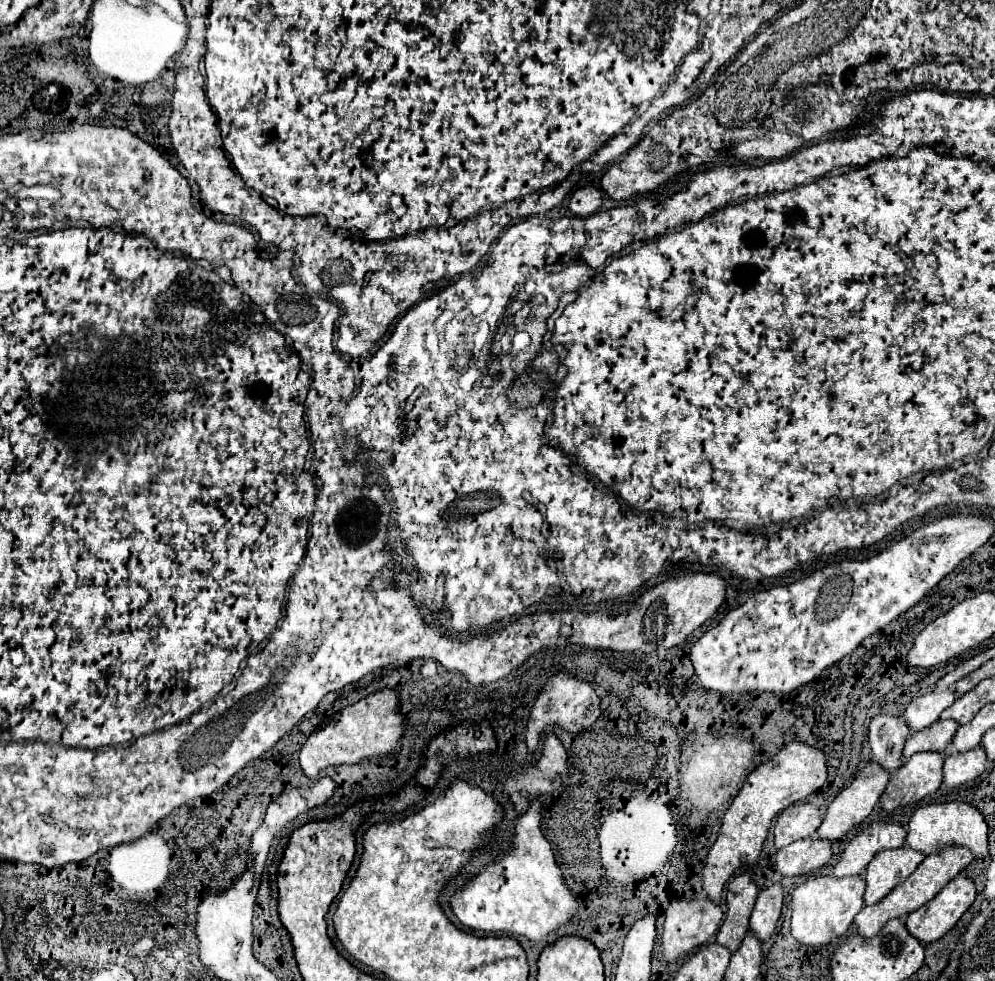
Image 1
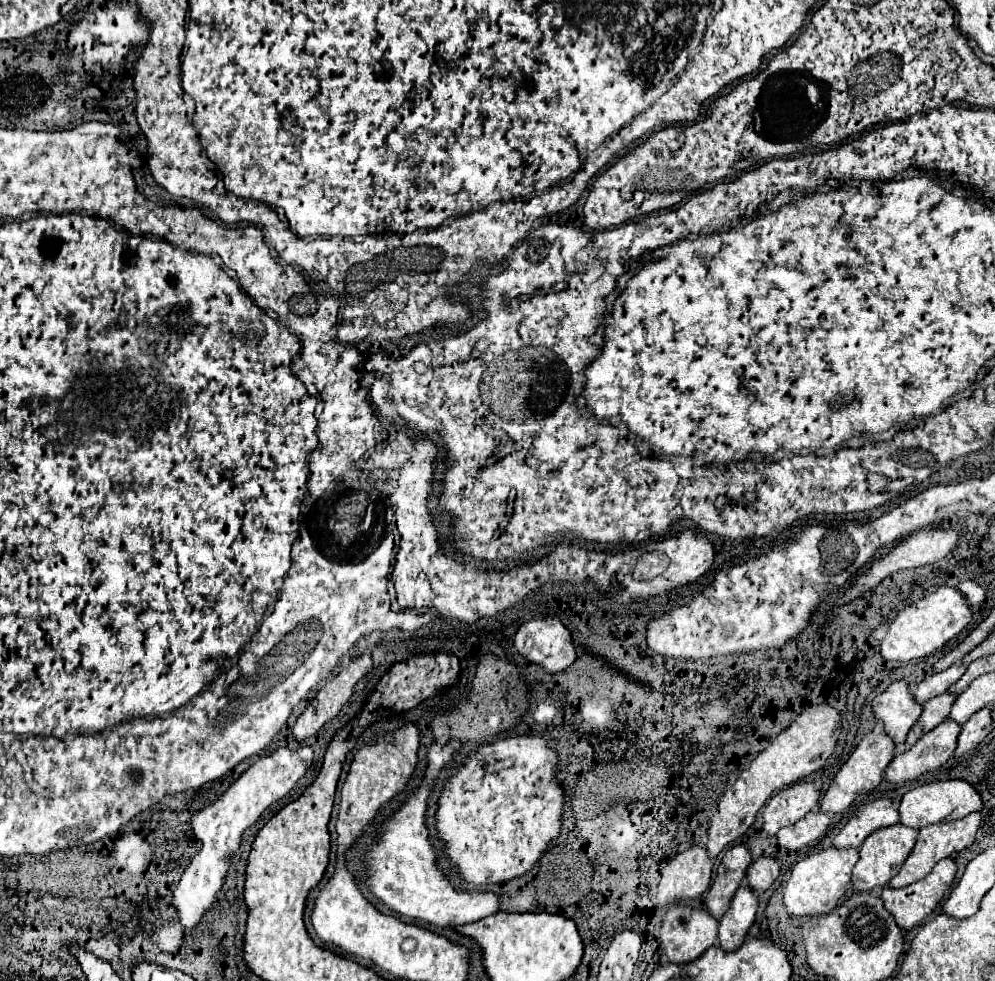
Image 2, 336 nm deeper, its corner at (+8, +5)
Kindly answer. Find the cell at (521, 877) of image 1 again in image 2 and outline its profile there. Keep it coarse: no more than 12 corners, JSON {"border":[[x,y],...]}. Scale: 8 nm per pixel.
{"border":[[461,742],[431,744],[423,784],[381,826],[367,884],[403,916],[449,928],[501,910],[455,888],[425,822]]}

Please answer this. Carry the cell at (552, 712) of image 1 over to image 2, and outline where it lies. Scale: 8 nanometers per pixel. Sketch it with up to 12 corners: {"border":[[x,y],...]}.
{"border":[[555,618],[521,624],[517,652],[549,674],[577,658],[569,630]]}

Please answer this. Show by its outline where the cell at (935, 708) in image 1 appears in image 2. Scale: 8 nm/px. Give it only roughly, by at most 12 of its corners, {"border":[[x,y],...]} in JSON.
{"border":[[967,666],[933,674],[917,686],[915,700],[925,704],[945,694],[965,674]]}

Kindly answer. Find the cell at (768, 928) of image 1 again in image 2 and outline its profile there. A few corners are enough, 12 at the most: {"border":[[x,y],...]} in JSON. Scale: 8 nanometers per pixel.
{"border":[[757,858],[747,868],[753,892],[765,892],[779,876],[779,862]]}

